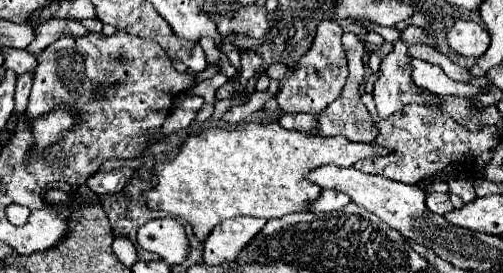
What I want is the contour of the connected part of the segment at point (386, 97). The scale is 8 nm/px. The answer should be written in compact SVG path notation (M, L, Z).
M408 26L402 30L402 40L398 40L394 44L394 50L382 60L382 66L380 66L380 76L376 80L376 86L374 86L374 102L378 106L378 114L380 118L386 118L394 112L398 112L400 108L404 108L406 104L428 104L428 106L436 106L438 104L438 96L426 92L426 90L420 90L414 82L412 82L412 66L410 66L410 56L408 56L408 46L414 44L414 42L424 42L424 44L434 44L434 38L430 38L422 28L416 28L416 26Z

